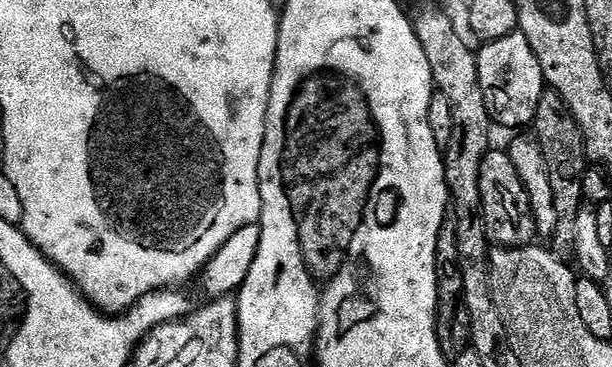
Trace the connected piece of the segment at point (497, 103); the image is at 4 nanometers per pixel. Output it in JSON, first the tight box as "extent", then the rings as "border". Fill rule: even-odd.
{"extent":[476,31,544,129],"border":[[[515,31],[504,35],[504,39],[487,41],[481,48],[476,53],[479,85],[491,122],[506,129],[533,126],[536,103],[540,103],[542,98],[544,82],[540,65],[526,36],[521,31]]]}

